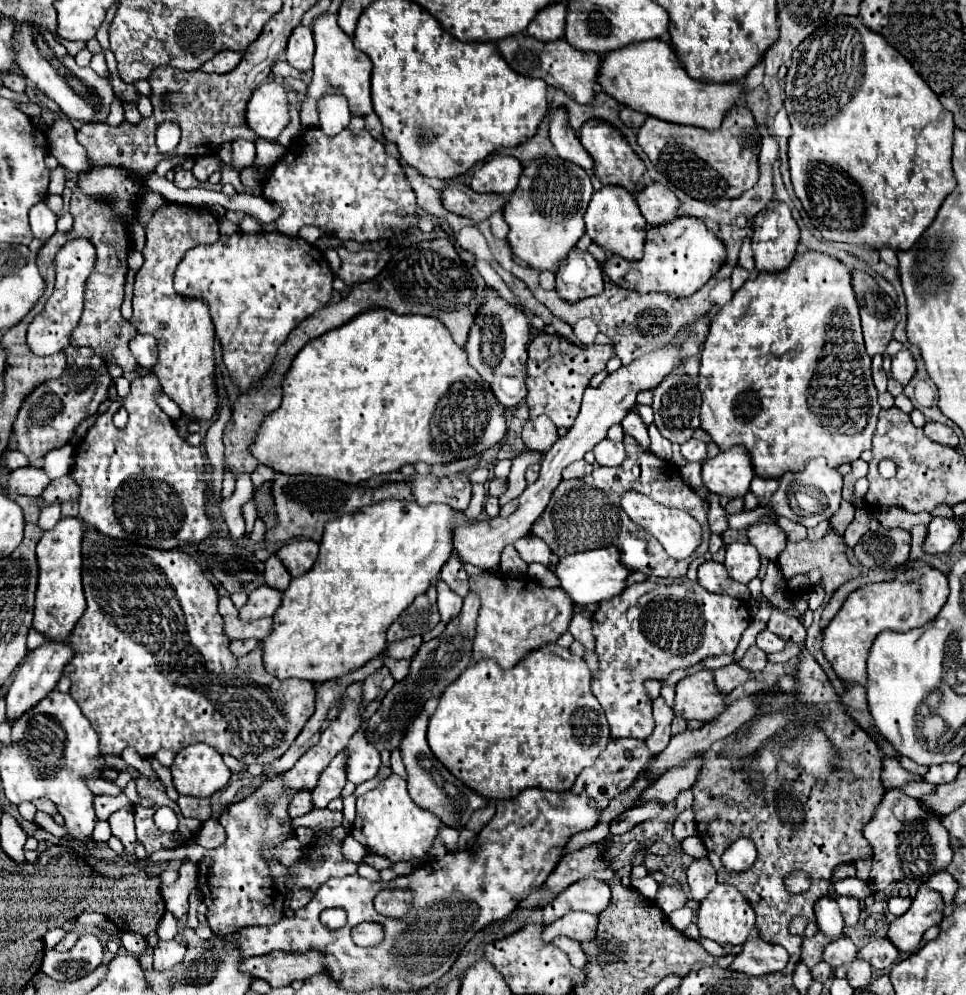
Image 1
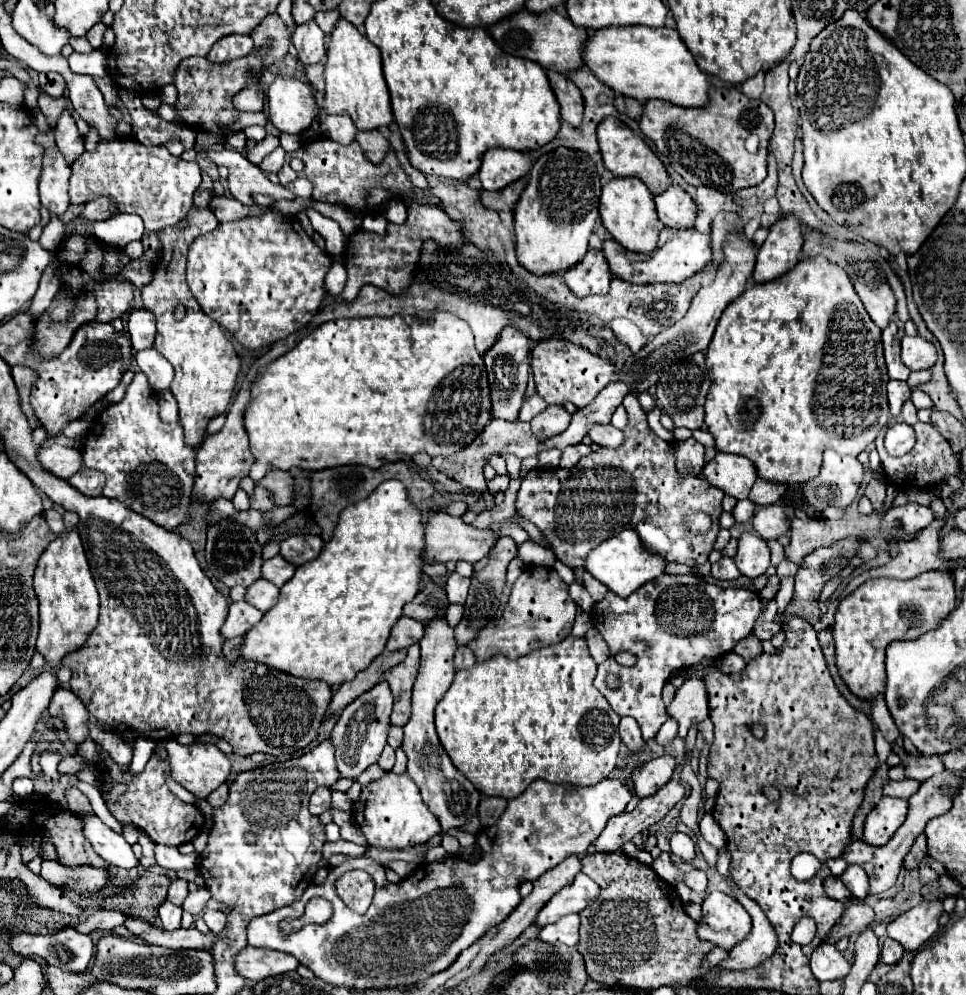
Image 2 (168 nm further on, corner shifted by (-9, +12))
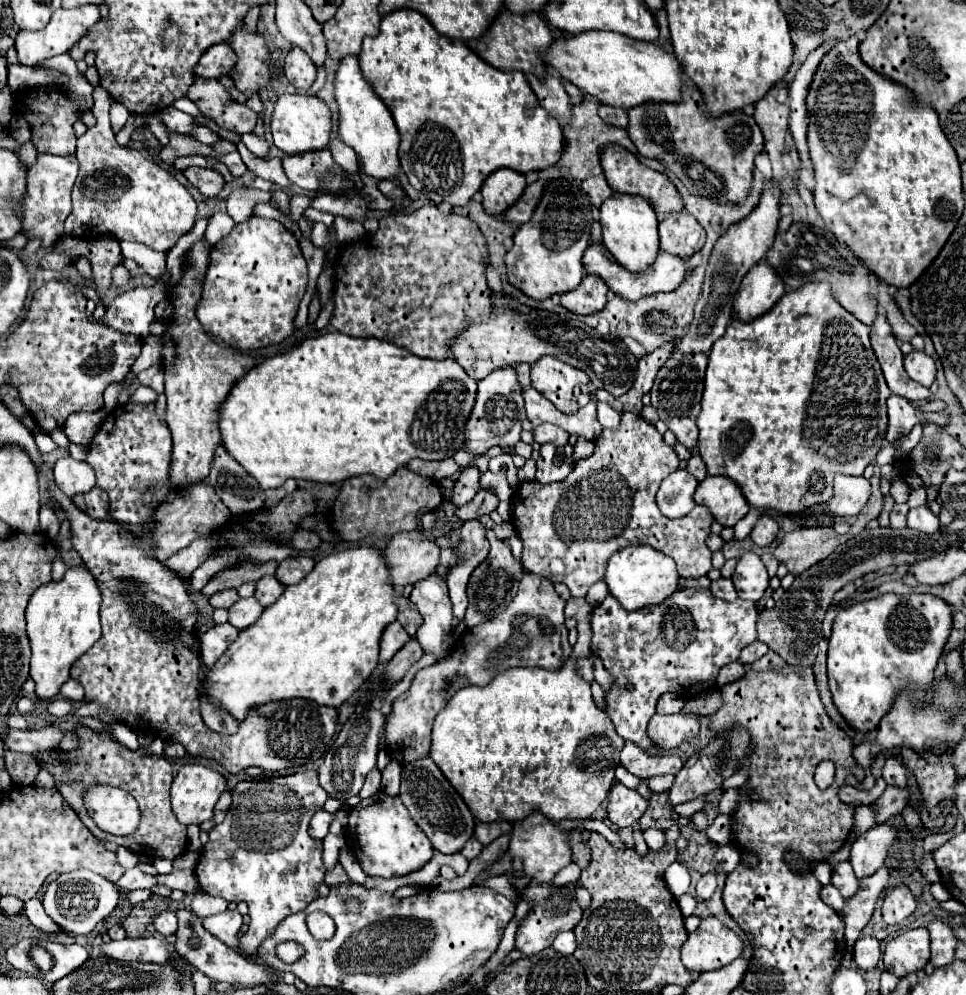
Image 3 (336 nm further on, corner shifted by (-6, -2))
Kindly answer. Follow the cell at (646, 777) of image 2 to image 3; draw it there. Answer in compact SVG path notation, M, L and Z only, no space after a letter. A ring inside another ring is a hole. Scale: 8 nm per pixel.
M615 781L609 791L607 819L619 827L629 827L645 813L647 807L649 801L643 799L635 789L629 789L623 783Z

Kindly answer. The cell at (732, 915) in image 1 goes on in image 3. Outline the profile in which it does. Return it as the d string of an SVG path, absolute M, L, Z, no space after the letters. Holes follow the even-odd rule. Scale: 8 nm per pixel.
M705 917L683 943L681 961L689 971L705 973L731 963L741 951L743 941L737 933L727 929L717 917Z

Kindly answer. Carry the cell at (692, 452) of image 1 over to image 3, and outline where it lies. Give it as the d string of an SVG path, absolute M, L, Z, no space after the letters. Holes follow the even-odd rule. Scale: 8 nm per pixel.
M685 469L673 471L657 491L657 505L665 517L677 519L685 517L693 507L693 493L697 489L697 481Z

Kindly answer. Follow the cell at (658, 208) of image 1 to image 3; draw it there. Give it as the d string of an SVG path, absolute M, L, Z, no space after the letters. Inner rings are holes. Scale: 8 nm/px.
M687 211L673 213L659 223L661 249L681 259L695 255L705 245L705 229Z

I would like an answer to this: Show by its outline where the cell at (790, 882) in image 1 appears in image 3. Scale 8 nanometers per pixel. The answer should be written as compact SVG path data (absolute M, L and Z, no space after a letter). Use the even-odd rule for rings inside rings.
M819 863L819 865L813 865L813 875L817 877L817 881L821 885L827 885L831 883L831 867L827 863Z

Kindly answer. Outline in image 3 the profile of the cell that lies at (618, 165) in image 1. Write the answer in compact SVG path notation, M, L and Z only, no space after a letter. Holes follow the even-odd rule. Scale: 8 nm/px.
M607 145L601 153L601 167L603 173L607 177L609 187L615 193L629 193L629 195L641 195L643 199L647 199L651 203L651 207L655 209L657 215L669 215L669 213L679 213L683 211L683 199L677 191L677 187L669 181L669 177L665 173L657 173L649 167L645 167L643 163L639 163L639 159L629 153L625 147L619 145Z

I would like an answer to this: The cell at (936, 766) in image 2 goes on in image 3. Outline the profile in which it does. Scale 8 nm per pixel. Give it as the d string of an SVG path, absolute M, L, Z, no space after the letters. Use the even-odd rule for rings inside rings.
M887 787L885 793L877 801L873 801L877 825L887 823L893 815L901 813L903 805L905 805L905 791L899 787Z

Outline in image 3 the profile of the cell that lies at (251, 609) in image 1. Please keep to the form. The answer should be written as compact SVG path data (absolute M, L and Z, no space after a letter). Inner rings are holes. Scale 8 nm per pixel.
M255 597L249 599L239 599L231 609L229 609L229 623L233 627L237 627L239 631L247 629L249 625L253 625L263 613L263 607L255 601Z

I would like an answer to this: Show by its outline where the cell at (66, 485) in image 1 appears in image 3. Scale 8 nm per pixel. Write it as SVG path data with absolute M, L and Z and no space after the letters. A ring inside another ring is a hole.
M93 487L91 491L87 491L83 495L75 495L71 501L75 503L75 507L85 511L93 519L105 519L109 513L109 497L99 487Z

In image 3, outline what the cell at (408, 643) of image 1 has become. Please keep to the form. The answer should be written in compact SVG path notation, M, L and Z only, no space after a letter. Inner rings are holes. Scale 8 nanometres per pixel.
M399 621L389 623L389 627L385 627L383 635L381 635L381 663L387 663L393 659L393 655L409 641L411 637L407 635L407 631L401 627Z

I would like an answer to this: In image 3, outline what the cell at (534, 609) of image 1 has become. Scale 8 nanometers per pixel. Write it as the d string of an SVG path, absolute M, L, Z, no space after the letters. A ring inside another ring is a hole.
M525 573L515 601L511 601L503 613L487 623L481 623L479 627L467 629L443 663L421 669L411 687L395 699L385 729L389 757L401 765L407 765L415 759L423 759L423 755L429 755L435 715L445 707L455 691L467 685L483 687L511 667L541 667L551 671L561 669L573 651L567 641L563 609L565 601L557 595L551 581Z

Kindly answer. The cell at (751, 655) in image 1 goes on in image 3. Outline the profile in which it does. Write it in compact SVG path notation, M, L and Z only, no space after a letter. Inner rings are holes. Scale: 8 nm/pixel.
M733 661L729 665L725 665L721 671L719 671L719 677L717 677L717 687L725 687L727 683L731 681L739 681L739 677L745 675L745 669L739 661Z

